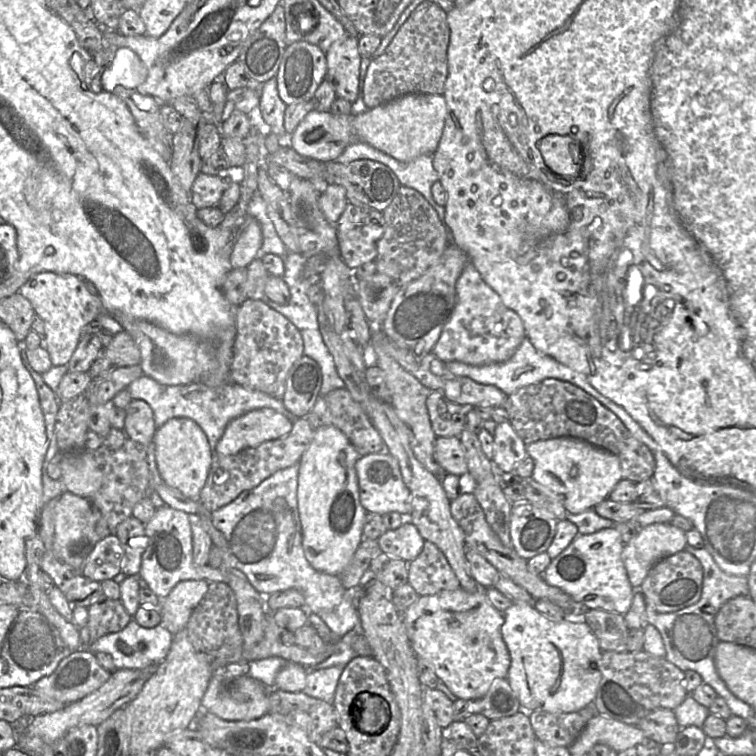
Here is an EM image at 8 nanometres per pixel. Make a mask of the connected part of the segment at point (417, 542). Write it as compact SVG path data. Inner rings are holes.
M406 519L398 528L385 530L377 541L381 552L410 562L421 553L425 539Z

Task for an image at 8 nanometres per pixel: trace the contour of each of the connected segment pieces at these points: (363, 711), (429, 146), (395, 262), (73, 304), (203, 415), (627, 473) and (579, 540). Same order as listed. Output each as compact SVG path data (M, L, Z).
M362 694L360 705L356 708L358 730L366 734L380 734L390 721L389 704L380 696Z
M421 93L400 96L358 115L335 115L332 112L312 110L289 136L288 144L302 157L331 162L350 143L361 140L398 161L409 162L436 151L446 116L447 105L443 95Z
M401 187L383 211L385 231L375 259L378 273L387 275L400 288L418 279L436 263L448 245L445 229L429 202L413 188Z
M53 271L34 275L19 289L18 293L30 302L36 316L45 323L44 347L53 366L67 366L82 336L106 313L102 299L93 293L94 289L78 276Z
M142 375L128 386L128 391L132 400L143 400L151 407L157 429L172 418L189 418L195 421L206 434L213 454L227 424L232 419L251 410L271 408L292 421L297 419L284 407L282 399L277 399L258 390L244 388L232 381L217 388L208 388L202 383L164 385Z
M548 378L522 387L508 396L504 408L526 445L561 436L575 437L616 454L623 479L638 483L653 476L656 463L651 450L638 441L611 410L572 383Z
M612 528L591 534L579 534L557 557L553 558L542 576L550 585L569 594L584 609L602 609L625 615L630 609L636 590L630 583L622 550L621 533Z

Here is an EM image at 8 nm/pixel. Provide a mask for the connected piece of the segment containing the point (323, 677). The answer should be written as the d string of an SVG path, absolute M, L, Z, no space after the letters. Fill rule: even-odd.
M332 666L307 672L304 693L310 697L334 704L336 689L345 667Z

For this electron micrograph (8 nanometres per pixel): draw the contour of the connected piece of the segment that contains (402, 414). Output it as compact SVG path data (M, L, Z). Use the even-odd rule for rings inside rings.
M374 347L374 357L375 365L385 375L386 385L391 394L390 404L408 429L409 441L414 455L427 470L441 477L445 472L434 458L434 445L438 436L432 428L426 405L430 390L415 376L406 371L396 360L384 353L380 347Z

